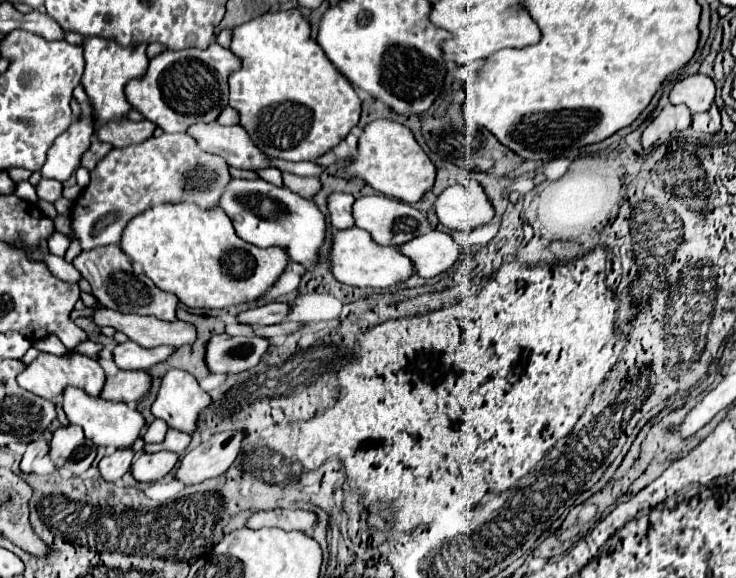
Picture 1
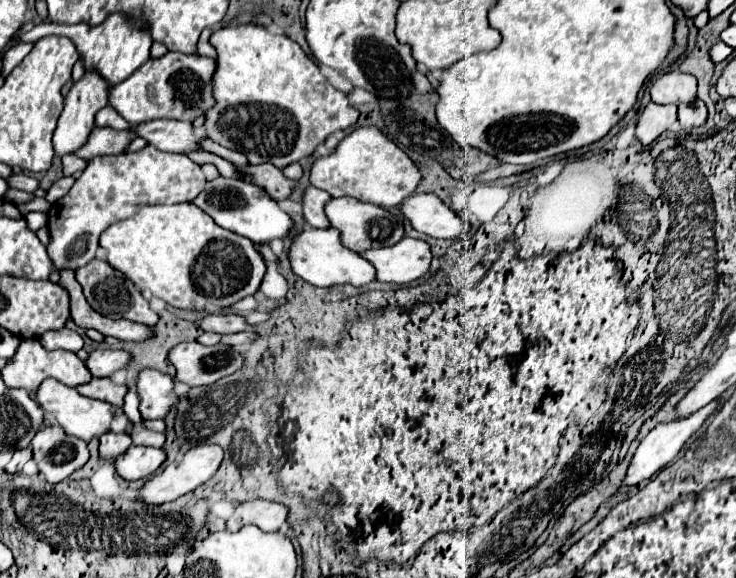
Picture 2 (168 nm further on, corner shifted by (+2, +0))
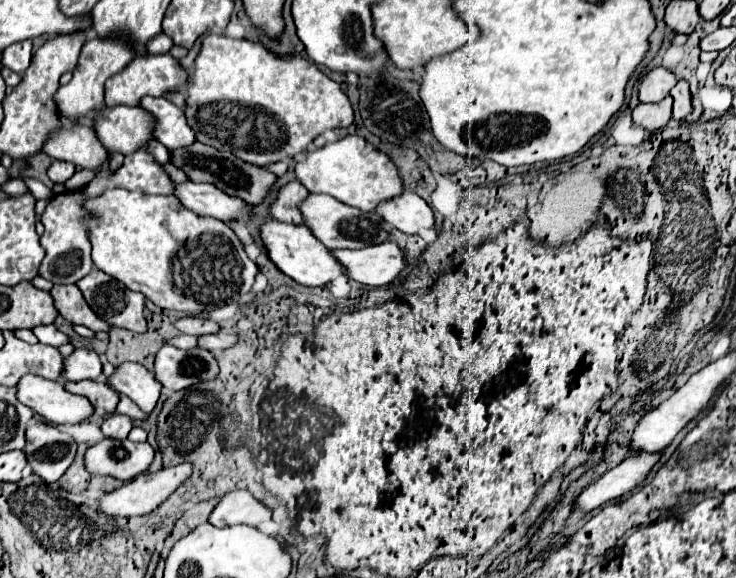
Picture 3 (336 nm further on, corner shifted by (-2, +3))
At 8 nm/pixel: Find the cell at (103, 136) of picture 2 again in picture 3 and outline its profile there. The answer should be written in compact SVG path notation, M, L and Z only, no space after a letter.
M73 126L57 130L43 146L43 152L49 154L51 158L65 160L79 168L89 170L97 170L109 158L107 148L103 148L101 140L89 126Z

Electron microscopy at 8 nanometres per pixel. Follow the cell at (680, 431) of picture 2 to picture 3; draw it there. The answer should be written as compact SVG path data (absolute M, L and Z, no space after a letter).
M659 450L659 452L635 452L635 456L627 456L619 466L605 472L595 484L591 484L589 488L585 488L581 492L581 496L577 498L575 510L591 512L595 508L599 508L599 506L603 506L603 504L607 504L607 502L611 502L611 500L615 500L615 498L619 498L619 496L623 496L623 494L627 494L631 490L635 490L647 478L651 468L661 460L661 456L663 456L663 450Z

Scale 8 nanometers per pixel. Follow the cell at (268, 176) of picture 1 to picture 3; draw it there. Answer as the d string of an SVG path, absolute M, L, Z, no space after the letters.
M151 140L149 142L149 146L147 146L147 152L151 152L159 162L163 162L163 164L167 164L170 162L171 155L167 146L163 146L161 142L157 142L157 140Z

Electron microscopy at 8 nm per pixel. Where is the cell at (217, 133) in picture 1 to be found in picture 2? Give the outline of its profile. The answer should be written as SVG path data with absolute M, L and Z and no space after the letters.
M153 119L147 123L139 123L129 127L137 137L145 139L147 145L157 147L159 151L181 153L181 151L197 151L199 137L193 133L191 123L173 121L173 119Z

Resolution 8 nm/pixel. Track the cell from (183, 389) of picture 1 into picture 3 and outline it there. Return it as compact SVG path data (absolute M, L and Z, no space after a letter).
M121 364L107 382L119 394L129 396L147 414L157 406L157 400L161 396L159 380L155 380L155 374L141 364Z

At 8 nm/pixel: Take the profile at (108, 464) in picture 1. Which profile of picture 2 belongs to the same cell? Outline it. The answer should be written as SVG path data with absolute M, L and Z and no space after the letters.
M107 431L107 433L103 433L99 439L101 439L99 453L101 453L101 457L107 459L107 461L115 459L115 455L121 455L123 451L127 451L127 447L131 447L131 437L129 437L127 433Z

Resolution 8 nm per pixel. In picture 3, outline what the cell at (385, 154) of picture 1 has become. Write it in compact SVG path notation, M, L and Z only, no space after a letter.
M351 134L333 144L325 144L323 148L309 152L305 160L295 166L299 182L313 194L329 194L347 206L355 206L363 212L375 210L383 200L391 200L391 196L399 196L405 190L403 178L399 174L397 164L389 154L369 148L369 142L363 136Z

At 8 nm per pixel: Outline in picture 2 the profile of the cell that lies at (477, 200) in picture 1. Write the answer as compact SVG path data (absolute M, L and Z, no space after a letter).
M413 193L399 205L399 213L413 229L435 239L457 239L465 223L435 195Z

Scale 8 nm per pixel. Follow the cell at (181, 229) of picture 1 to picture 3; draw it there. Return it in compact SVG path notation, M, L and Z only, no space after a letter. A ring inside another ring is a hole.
M115 188L115 190L103 192L99 198L87 200L85 208L91 212L91 220L87 220L87 226L89 226L89 240L93 246L95 266L107 272L109 276L121 280L127 288L143 292L151 302L155 302L161 308L187 312L191 316L211 312L217 306L239 302L239 298L251 290L255 276L259 274L257 264L247 256L241 240L225 222L197 216L189 208L183 208L183 204L175 200L175 196L151 196L143 200L141 192L129 192L123 188ZM195 236L199 236L199 242L195 244L197 250L193 252L193 246L189 246L187 242L195 240ZM171 256L175 256L173 258L173 284L171 284Z

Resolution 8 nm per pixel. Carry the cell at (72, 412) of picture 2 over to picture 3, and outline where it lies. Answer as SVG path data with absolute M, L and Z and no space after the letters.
M27 374L19 380L17 384L17 398L35 410L35 414L43 416L47 422L51 424L79 424L87 418L93 416L95 408L91 408L89 400L85 396L73 396L71 392L67 392L63 388L61 382L55 382L55 380L47 380L47 378L41 378L41 376L35 376L35 374Z

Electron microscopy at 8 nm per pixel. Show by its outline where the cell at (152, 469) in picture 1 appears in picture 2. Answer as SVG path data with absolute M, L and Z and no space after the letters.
M131 445L123 455L113 459L113 465L125 481L137 481L153 475L163 461L165 461L163 449Z

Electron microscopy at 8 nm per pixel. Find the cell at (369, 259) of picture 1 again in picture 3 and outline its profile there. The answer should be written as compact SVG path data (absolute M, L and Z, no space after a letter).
M267 222L261 226L261 238L269 252L269 258L277 264L277 268L303 286L327 286L335 278L347 274L343 272L343 266L339 266L339 260L335 260L333 252L327 246L319 244L319 240L315 240L315 234L307 226Z

